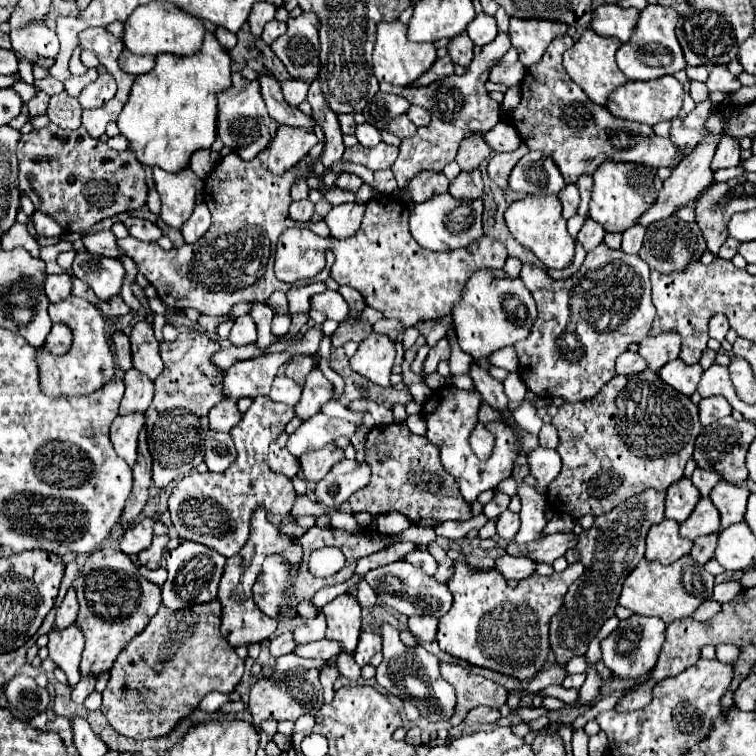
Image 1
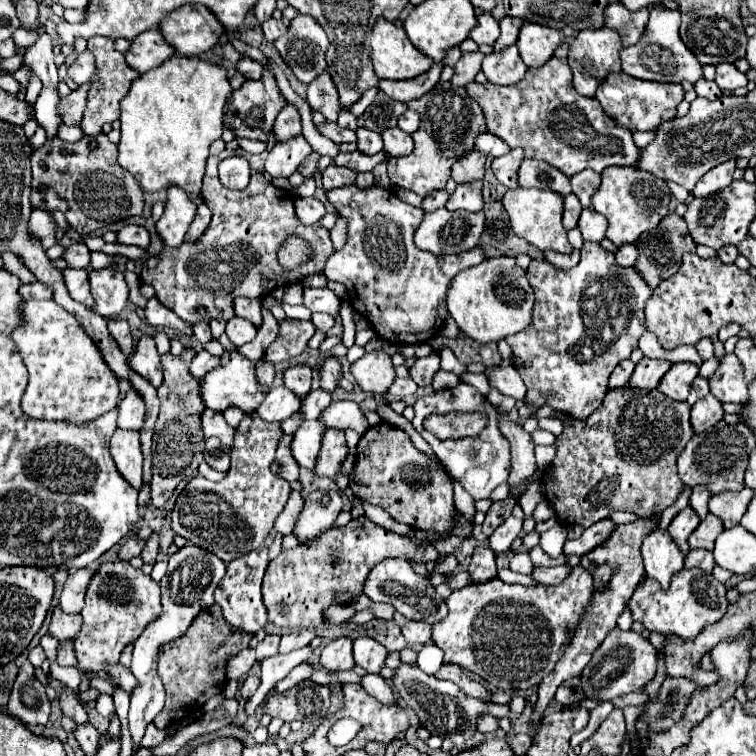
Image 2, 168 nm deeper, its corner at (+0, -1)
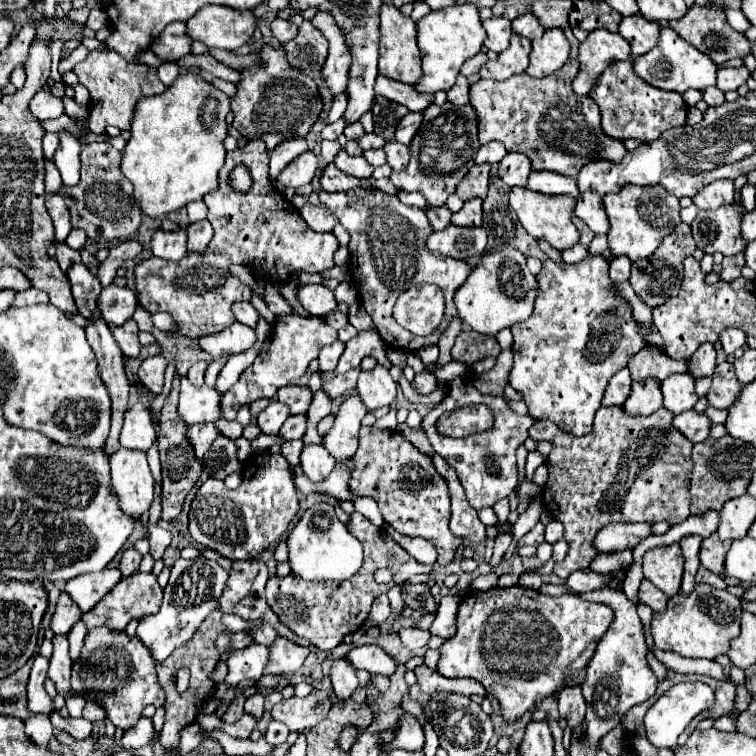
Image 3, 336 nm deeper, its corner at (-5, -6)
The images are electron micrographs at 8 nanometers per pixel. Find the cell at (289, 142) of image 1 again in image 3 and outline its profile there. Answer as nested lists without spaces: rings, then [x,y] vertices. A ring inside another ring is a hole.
[[[310,151],[302,153],[300,157],[296,157],[290,163],[290,167],[286,167],[280,173],[278,183],[284,185],[284,187],[292,187],[292,189],[298,189],[298,187],[310,183],[314,173],[316,173],[316,163],[318,163],[318,159],[316,159],[314,153],[310,153]]]

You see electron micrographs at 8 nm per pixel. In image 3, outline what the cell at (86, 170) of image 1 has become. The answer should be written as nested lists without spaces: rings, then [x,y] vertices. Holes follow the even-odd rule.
[[[88,143],[82,147],[82,177],[76,187],[62,187],[60,195],[66,199],[66,205],[72,215],[72,227],[84,229],[90,239],[96,243],[110,243],[114,239],[128,239],[140,225],[142,213],[132,199],[132,183],[120,171],[120,151],[116,151],[110,143]]]

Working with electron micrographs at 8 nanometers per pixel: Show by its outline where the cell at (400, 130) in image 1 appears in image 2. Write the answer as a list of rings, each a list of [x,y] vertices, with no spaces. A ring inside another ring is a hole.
[[[387,128],[381,136],[385,142],[385,150],[391,156],[405,156],[413,150],[413,138],[399,128]]]

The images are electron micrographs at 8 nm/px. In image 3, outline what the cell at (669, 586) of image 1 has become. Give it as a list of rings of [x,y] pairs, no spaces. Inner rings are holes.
[[[696,585],[690,595],[674,595],[668,601],[668,609],[656,613],[652,619],[652,637],[654,645],[664,651],[674,651],[682,657],[706,657],[716,659],[718,655],[726,655],[730,641],[740,635],[740,615],[742,605],[740,599],[730,595],[728,591],[716,589],[712,585]]]

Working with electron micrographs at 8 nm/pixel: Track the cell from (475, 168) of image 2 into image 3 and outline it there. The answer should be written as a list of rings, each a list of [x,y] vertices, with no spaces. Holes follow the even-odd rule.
[[[484,163],[484,165],[474,165],[474,167],[468,171],[468,175],[458,183],[456,195],[458,195],[462,201],[474,199],[474,197],[486,199],[488,181],[490,181],[490,165],[488,165],[488,163]]]

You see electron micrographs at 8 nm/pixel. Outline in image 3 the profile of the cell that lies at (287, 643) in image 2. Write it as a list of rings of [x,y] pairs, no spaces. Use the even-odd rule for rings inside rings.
[[[280,635],[274,639],[274,643],[268,647],[268,651],[270,651],[270,657],[268,657],[268,665],[262,675],[296,673],[310,653],[308,647],[300,647]]]

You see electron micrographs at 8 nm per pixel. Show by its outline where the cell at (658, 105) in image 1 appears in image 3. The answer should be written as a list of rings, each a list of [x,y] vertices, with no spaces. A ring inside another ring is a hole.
[[[632,59],[612,63],[608,65],[600,79],[596,81],[596,87],[588,93],[594,103],[600,107],[602,115],[602,131],[612,139],[640,139],[644,143],[650,143],[658,139],[666,129],[682,127],[686,123],[686,105],[680,93],[662,91],[652,85],[648,85],[644,79],[640,79],[634,73]]]

